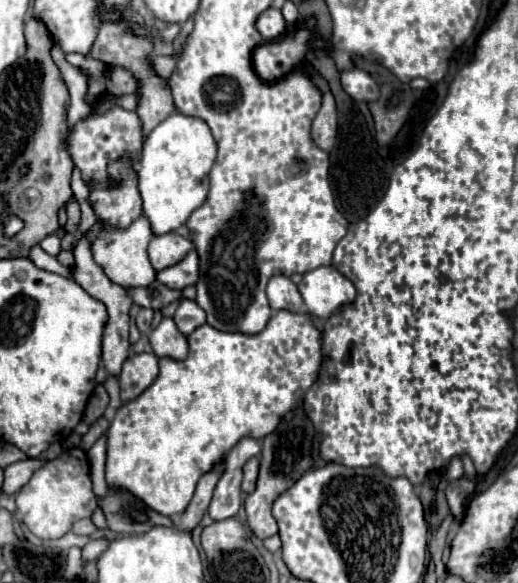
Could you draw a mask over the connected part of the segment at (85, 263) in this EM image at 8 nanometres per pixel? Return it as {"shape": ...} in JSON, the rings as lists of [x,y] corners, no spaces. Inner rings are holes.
{"shape":[[[83,233],[83,237],[77,241],[75,249],[73,249],[73,255],[75,255],[75,267],[73,267],[73,279],[77,281],[77,285],[81,285],[93,299],[101,301],[105,307],[107,307],[107,323],[105,323],[105,329],[103,329],[103,365],[109,373],[113,375],[119,375],[121,371],[121,365],[123,361],[127,359],[129,355],[129,309],[133,305],[131,297],[127,295],[127,291],[115,283],[111,283],[105,275],[105,271],[101,269],[101,265],[95,263],[93,259],[93,251],[91,251],[91,241],[87,237],[87,233]]]}

